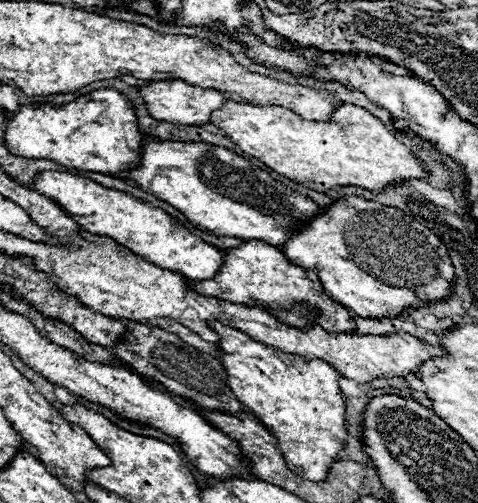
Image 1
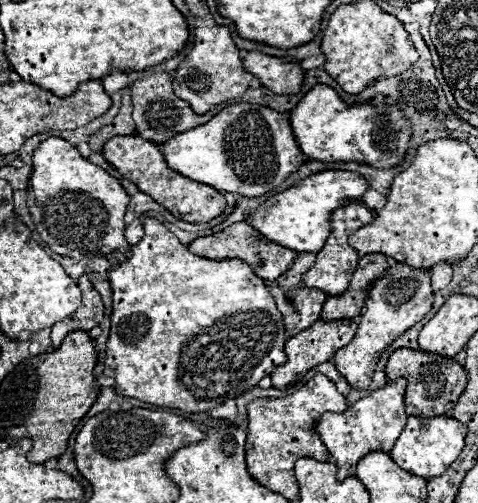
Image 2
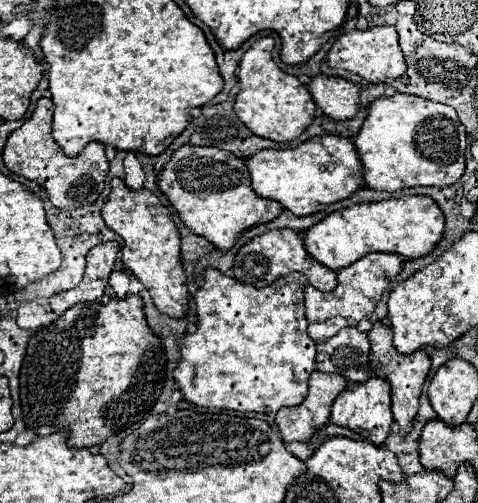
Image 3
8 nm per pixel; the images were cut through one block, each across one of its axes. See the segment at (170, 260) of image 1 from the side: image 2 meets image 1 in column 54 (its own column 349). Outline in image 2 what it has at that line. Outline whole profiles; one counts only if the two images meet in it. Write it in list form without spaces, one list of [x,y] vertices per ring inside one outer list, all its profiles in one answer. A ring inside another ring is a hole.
[[[346,170],[318,172],[300,180],[300,184],[266,200],[254,212],[252,226],[268,240],[274,240],[276,244],[282,244],[290,250],[318,252],[326,244],[326,238],[330,236],[330,214],[348,202],[362,200],[368,188],[370,186],[364,180],[364,176],[356,172],[346,172]]]

